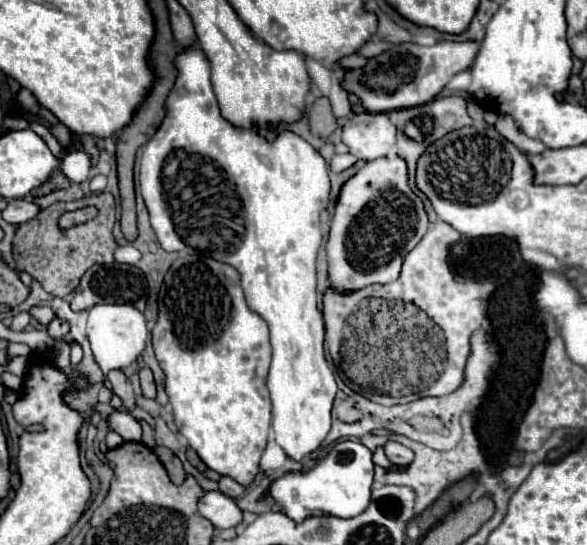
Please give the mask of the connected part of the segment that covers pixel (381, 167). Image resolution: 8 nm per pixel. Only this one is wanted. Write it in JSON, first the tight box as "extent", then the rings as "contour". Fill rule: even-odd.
{"extent":[326,157,430,291],"contour":[[[382,157],[360,167],[340,189],[330,237],[326,243],[328,253],[328,281],[336,291],[356,291],[374,283],[392,283],[400,277],[404,257],[428,233],[430,221],[422,199],[408,185],[408,169],[404,157]]]}

